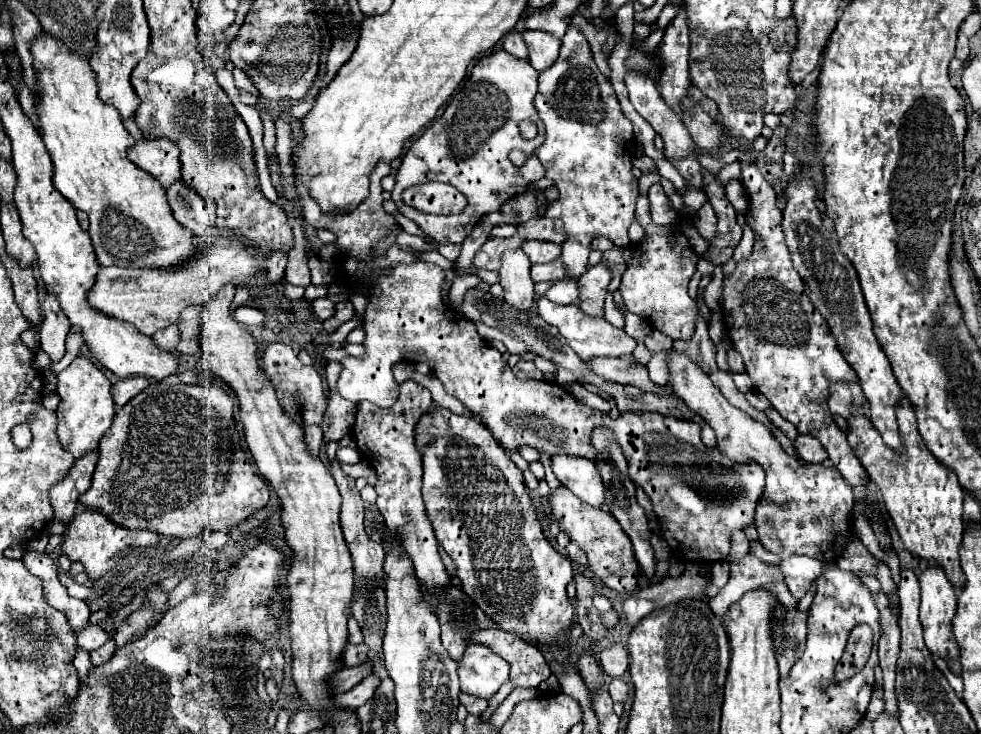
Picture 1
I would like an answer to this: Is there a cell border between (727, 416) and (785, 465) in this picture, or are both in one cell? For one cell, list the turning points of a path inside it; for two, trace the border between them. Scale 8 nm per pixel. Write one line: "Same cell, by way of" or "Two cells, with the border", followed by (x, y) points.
Same cell, by way of (753, 439)

